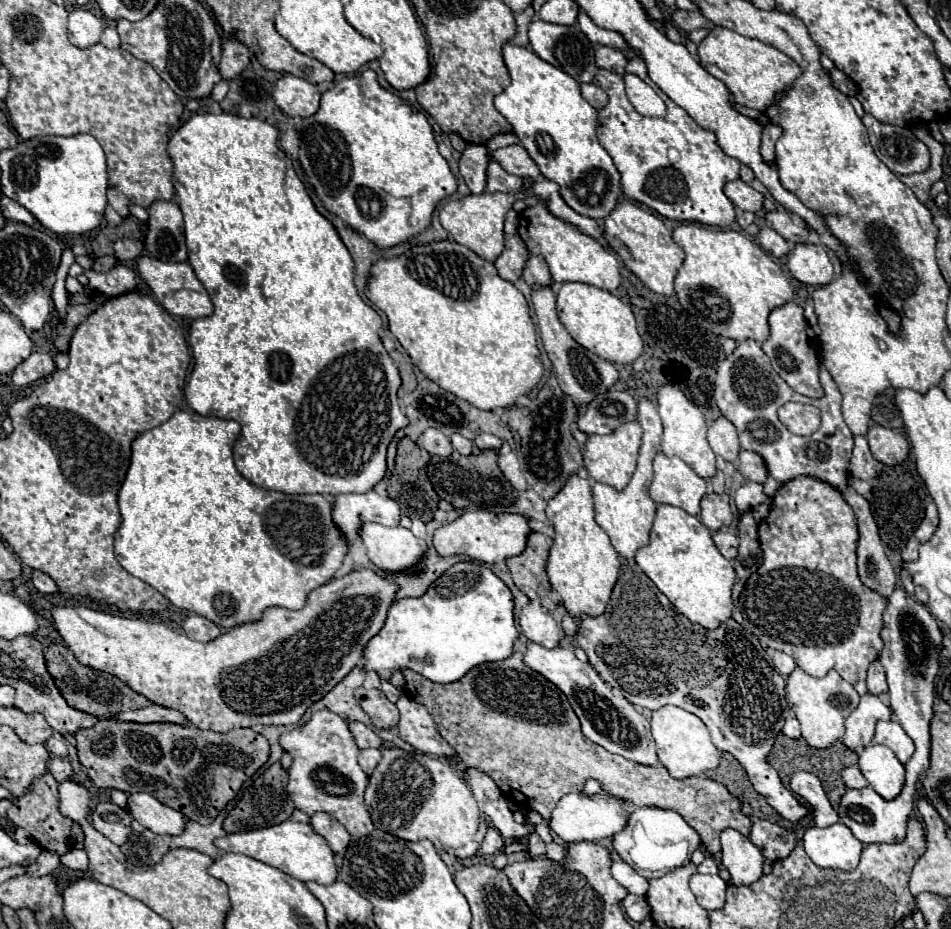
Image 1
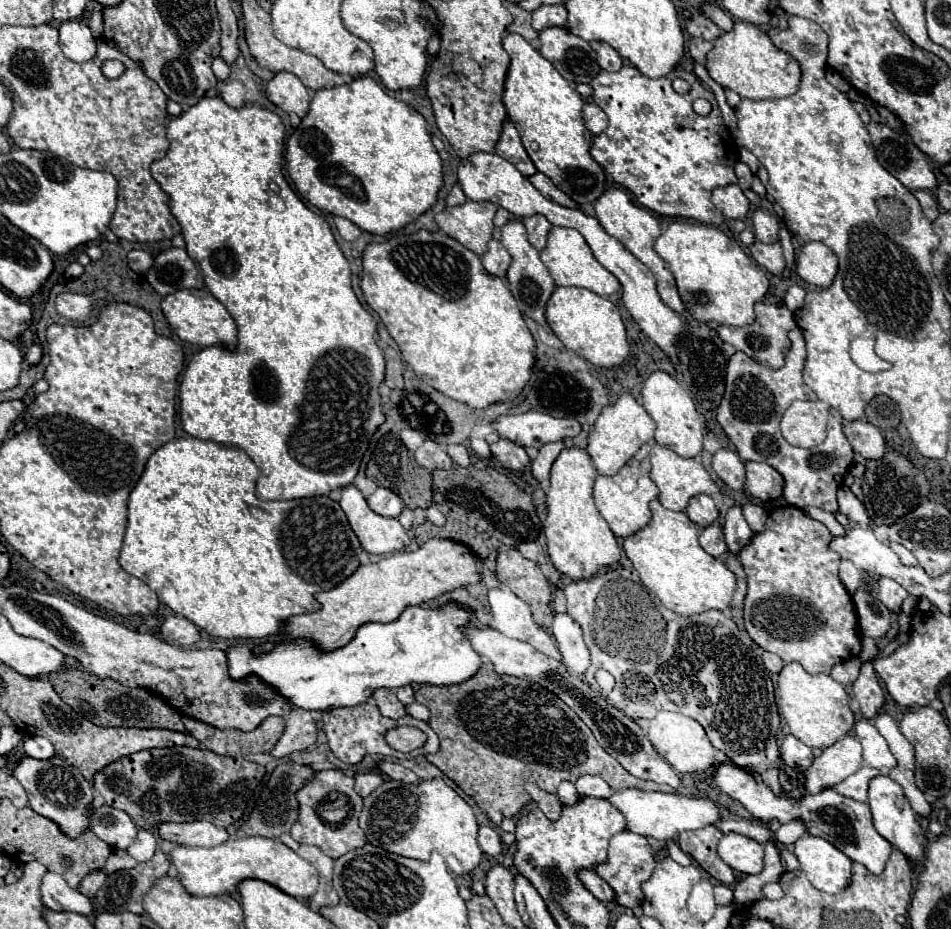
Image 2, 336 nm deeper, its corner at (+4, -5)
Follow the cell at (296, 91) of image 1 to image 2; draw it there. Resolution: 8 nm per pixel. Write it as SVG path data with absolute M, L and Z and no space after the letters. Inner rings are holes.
M280 71L268 81L266 97L282 111L296 113L298 117L304 117L310 107L310 95L306 87L294 73L288 71Z

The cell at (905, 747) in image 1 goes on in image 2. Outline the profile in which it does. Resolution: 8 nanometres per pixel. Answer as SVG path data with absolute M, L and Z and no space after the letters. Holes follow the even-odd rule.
M866 719L858 721L854 725L854 735L858 737L858 741L862 743L864 749L864 763L876 767L876 769L892 769L896 765L894 755L888 749L888 743L884 741L884 737L878 733L878 729L868 723Z

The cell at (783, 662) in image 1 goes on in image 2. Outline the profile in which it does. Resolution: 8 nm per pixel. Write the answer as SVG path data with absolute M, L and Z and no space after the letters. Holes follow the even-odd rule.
M762 653L762 659L764 659L764 665L766 665L766 669L770 671L770 673L780 673L780 669L784 667L784 663L782 663L782 659L778 657L778 655L774 655L774 653Z

